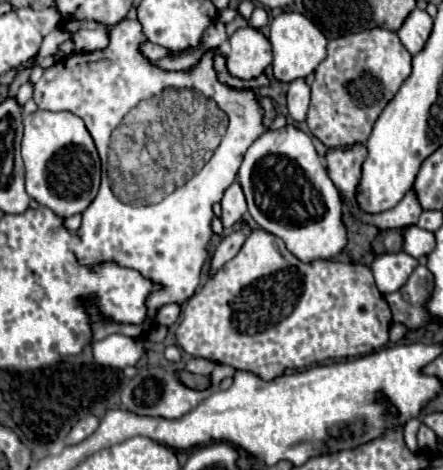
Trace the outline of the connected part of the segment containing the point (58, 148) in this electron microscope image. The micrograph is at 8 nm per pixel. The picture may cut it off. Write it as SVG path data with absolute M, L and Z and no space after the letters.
M37 109L31 115L25 115L25 137L23 137L23 161L25 161L25 171L27 171L27 193L39 203L49 209L53 209L61 217L71 217L75 213L83 213L91 201L97 195L99 189L99 179L101 179L101 163L99 155L95 151L93 139L83 123L81 117L69 113L69 111L43 111Z

